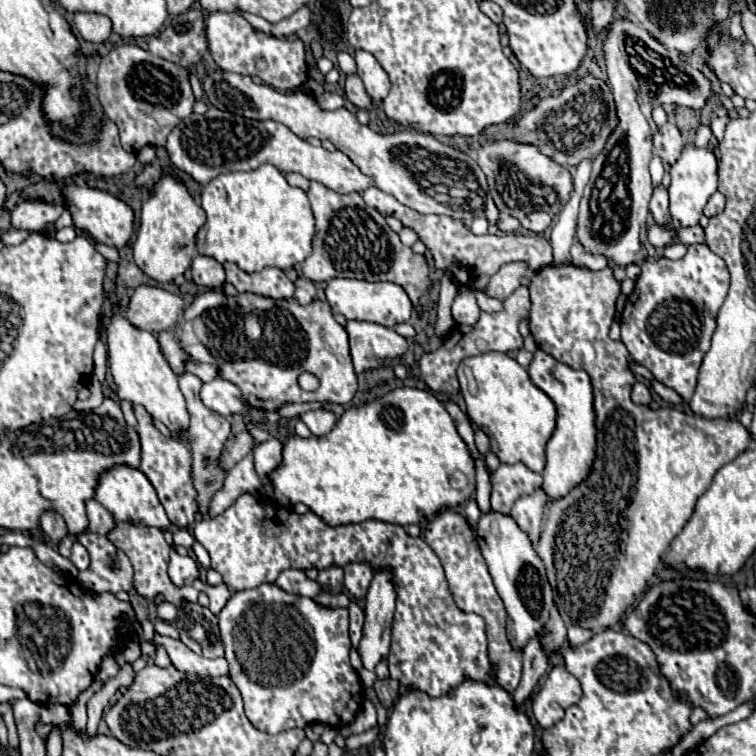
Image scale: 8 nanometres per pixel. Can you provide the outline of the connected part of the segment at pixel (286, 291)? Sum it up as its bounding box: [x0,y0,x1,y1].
[224,262,294,300]

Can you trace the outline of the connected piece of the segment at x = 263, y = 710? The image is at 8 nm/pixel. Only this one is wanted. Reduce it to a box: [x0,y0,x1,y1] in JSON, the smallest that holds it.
[218,584,364,734]

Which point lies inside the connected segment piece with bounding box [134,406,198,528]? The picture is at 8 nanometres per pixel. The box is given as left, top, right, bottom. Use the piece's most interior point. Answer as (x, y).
(167, 463)

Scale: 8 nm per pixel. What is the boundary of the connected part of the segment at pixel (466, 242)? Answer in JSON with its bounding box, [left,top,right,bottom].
[362,186,552,290]

